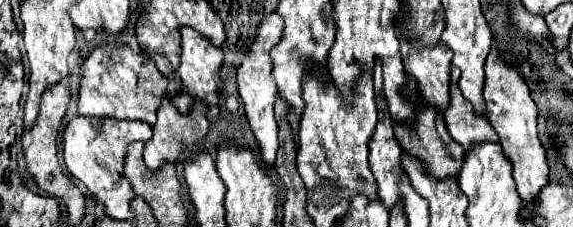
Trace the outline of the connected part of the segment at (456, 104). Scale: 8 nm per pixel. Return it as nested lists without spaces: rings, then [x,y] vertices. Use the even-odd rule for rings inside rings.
[[[451,66],[451,104],[445,112],[445,124],[455,142],[459,142],[463,148],[471,148],[475,142],[497,142],[499,136],[491,128],[485,114],[477,114],[469,100],[463,98],[459,92],[459,68]]]

